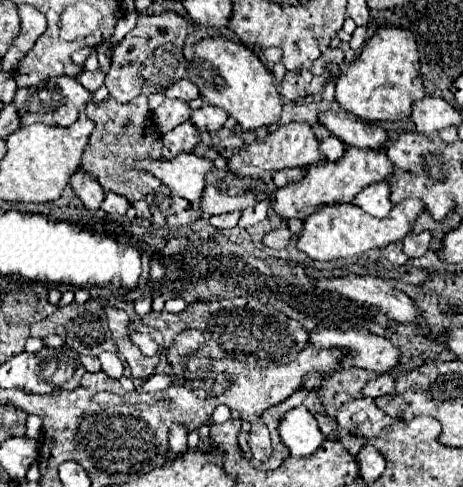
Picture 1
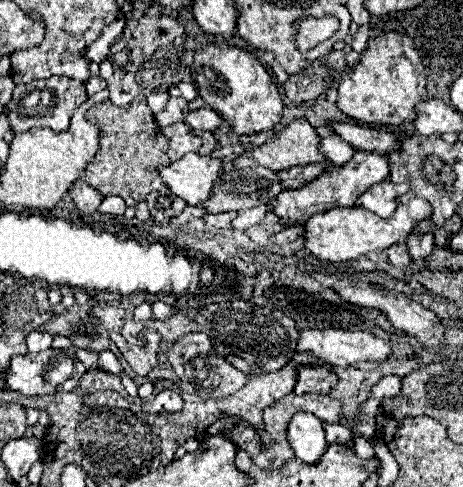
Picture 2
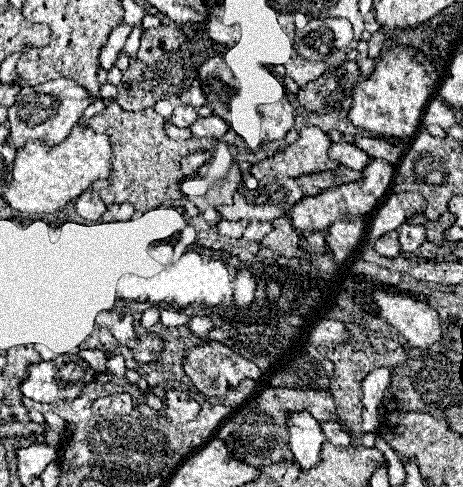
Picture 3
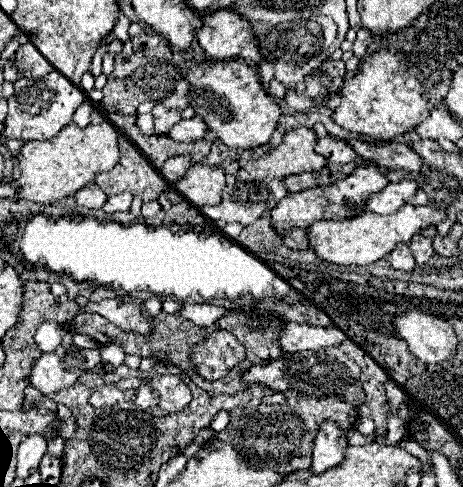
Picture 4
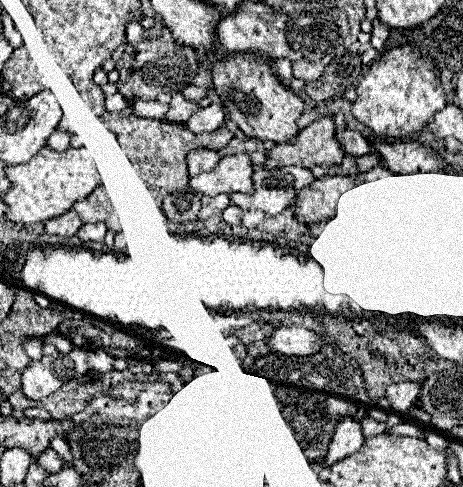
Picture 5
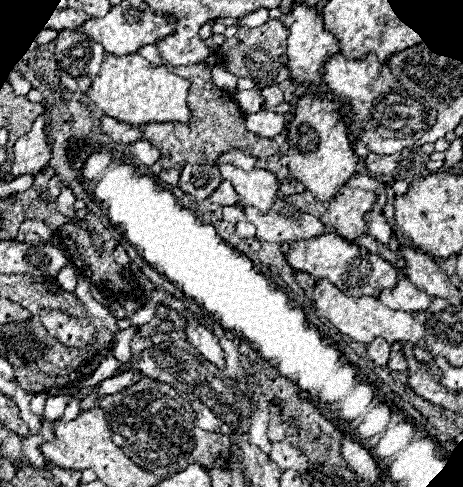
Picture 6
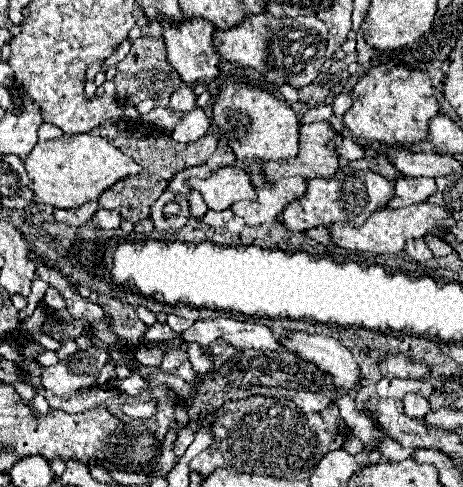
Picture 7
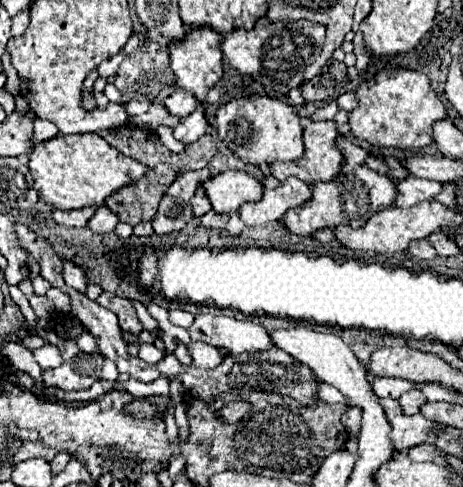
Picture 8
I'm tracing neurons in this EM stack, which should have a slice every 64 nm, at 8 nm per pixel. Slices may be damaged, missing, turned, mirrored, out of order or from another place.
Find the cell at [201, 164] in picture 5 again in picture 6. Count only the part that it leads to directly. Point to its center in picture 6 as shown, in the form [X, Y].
[242, 161]

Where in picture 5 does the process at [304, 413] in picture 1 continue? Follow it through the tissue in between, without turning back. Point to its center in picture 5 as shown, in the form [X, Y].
[348, 439]

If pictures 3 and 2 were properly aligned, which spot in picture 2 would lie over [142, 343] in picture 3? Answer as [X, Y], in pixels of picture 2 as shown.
[135, 339]

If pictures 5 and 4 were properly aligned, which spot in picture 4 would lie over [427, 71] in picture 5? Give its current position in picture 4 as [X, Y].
[411, 81]

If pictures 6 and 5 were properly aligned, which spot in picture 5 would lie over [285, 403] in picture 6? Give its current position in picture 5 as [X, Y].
[373, 347]

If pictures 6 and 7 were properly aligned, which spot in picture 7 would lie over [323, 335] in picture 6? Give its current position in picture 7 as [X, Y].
[359, 268]

